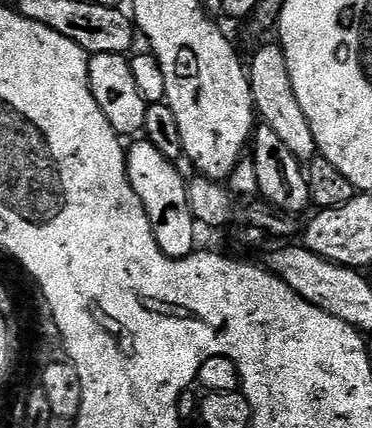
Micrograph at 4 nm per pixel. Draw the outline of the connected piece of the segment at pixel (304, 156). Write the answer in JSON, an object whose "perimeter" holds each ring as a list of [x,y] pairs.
{"perimeter":[[[278,44],[263,46],[249,62],[249,77],[251,79],[251,95],[255,105],[255,113],[261,119],[262,125],[273,128],[277,136],[289,147],[289,152],[297,156],[301,163],[310,163],[316,157],[313,128],[309,128],[309,119],[305,117],[301,103],[297,101],[297,92],[293,92],[293,80],[289,76],[289,64],[285,60],[283,47]]]}

